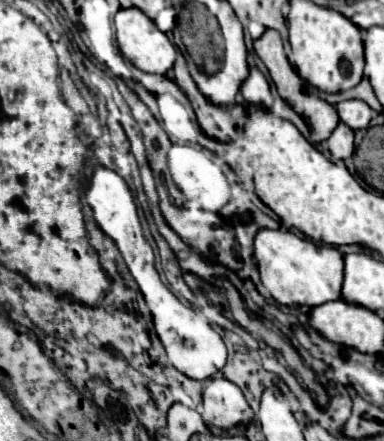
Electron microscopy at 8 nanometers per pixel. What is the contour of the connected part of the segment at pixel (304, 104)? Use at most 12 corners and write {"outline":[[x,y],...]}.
{"outline":[[266,32],[254,50],[278,94],[306,120],[314,144],[338,126],[332,104],[308,94],[290,68],[280,34]]}

